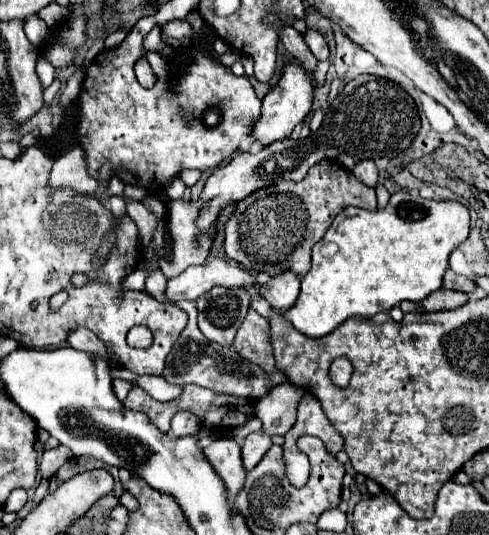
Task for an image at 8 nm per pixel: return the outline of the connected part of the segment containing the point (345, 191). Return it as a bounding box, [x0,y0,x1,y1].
[224,161,374,277]

